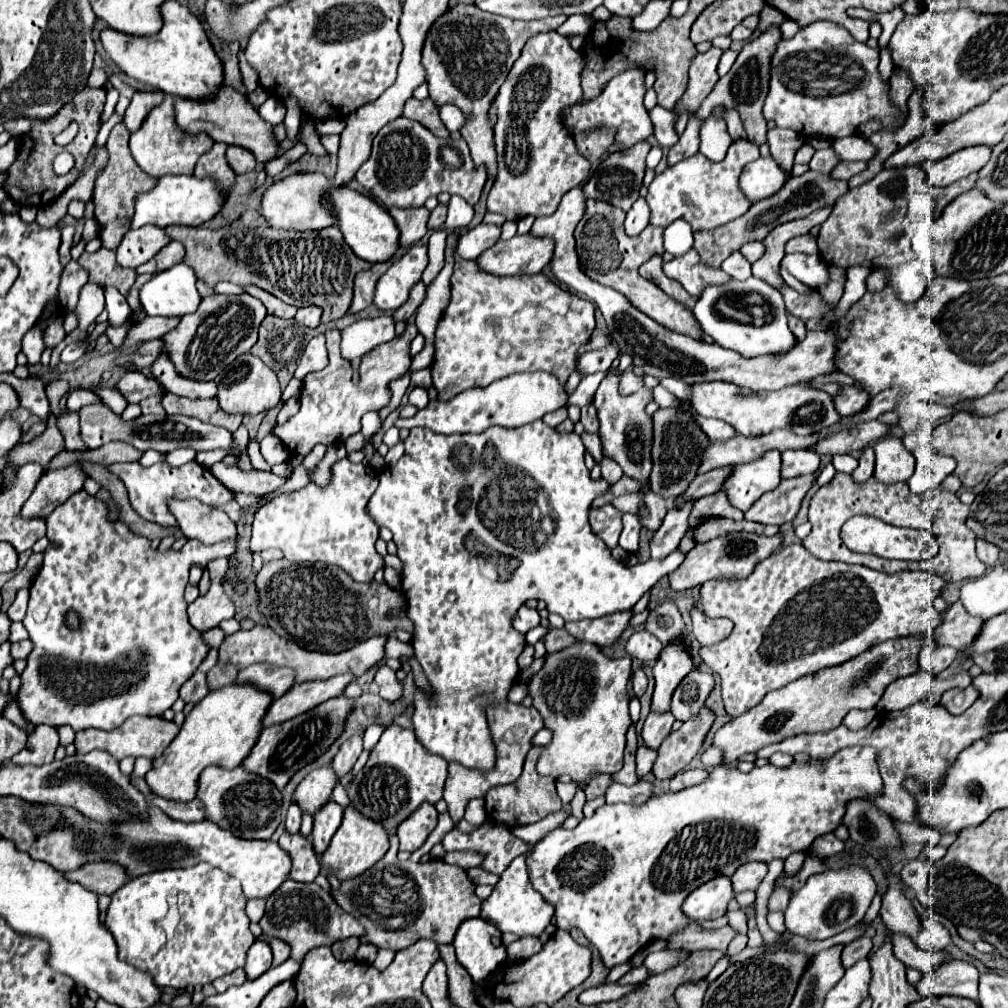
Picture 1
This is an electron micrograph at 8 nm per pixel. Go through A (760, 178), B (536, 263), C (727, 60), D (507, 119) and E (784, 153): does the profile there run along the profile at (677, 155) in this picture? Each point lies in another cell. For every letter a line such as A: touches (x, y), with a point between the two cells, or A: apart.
A: apart
B: apart
C: apart
D: apart
E: apart

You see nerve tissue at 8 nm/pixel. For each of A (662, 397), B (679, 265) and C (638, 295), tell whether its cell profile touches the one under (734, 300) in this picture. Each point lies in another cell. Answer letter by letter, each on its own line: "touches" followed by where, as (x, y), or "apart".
A: apart
B: touches (712, 284)
C: touches (696, 321)

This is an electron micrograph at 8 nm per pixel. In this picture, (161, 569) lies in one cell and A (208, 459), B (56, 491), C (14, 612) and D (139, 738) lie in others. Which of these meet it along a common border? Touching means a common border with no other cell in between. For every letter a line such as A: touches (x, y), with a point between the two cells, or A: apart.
A: apart
B: touches (62, 502)
C: touches (27, 604)
D: touches (120, 724)

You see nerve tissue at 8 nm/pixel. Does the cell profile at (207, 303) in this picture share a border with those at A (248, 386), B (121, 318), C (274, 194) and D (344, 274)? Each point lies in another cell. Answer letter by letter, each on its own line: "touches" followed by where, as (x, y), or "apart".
A: touches (230, 364)
B: apart
C: apart
D: touches (258, 299)

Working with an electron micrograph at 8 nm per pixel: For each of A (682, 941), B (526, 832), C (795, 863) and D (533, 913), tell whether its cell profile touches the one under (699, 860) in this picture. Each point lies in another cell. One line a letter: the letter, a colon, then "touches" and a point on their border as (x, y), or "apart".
A: touches (680, 930)
B: touches (545, 835)
C: touches (796, 851)
D: touches (535, 888)

